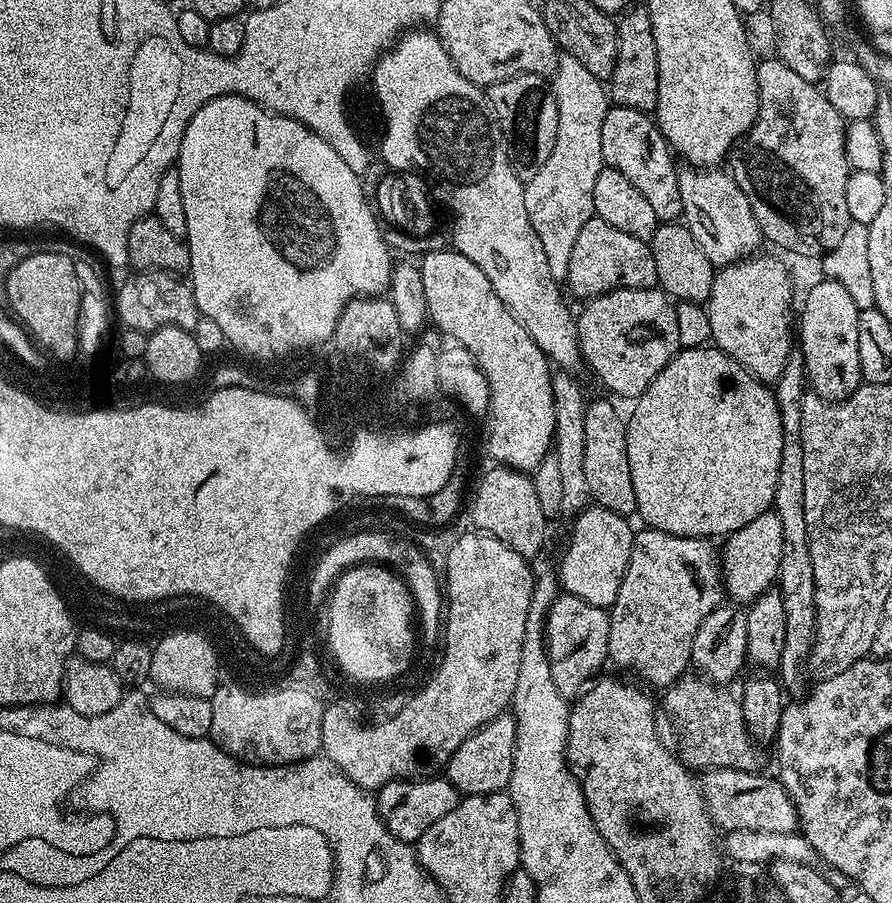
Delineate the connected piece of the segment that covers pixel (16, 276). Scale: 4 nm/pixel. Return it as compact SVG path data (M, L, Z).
M36 252L33 256L17 259L8 272L7 307L23 317L21 325L32 324L32 329L42 331L43 340L59 352L70 347L68 336L72 319L79 314L80 286L75 276L75 259L64 252Z

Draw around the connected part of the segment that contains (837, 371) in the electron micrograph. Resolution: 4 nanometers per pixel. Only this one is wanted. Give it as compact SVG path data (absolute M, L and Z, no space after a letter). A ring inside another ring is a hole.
M827 278L820 281L804 296L804 305L798 308L798 352L804 358L804 370L808 373L811 391L823 400L845 400L862 383L858 362L858 314L861 308L854 306L854 298L842 287L842 282Z

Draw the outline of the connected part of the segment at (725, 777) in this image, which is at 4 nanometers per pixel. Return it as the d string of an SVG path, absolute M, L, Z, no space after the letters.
M714 768L703 773L700 781L707 812L717 829L724 832L734 829L768 833L797 831L799 820L792 799L777 779L764 775L729 768Z

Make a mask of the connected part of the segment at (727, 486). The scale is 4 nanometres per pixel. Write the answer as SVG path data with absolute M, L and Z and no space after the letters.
M715 346L702 348L681 348L676 357L650 382L641 396L631 405L632 413L626 416L626 454L630 458L630 479L634 482L636 499L635 515L644 519L643 523L654 530L679 536L702 536L705 538L727 538L742 530L746 522L754 522L758 514L769 511L774 502L774 486L778 486L779 467L782 466L782 414L778 410L776 393L769 385L763 384L754 374L746 371L737 360L730 358L722 349Z

